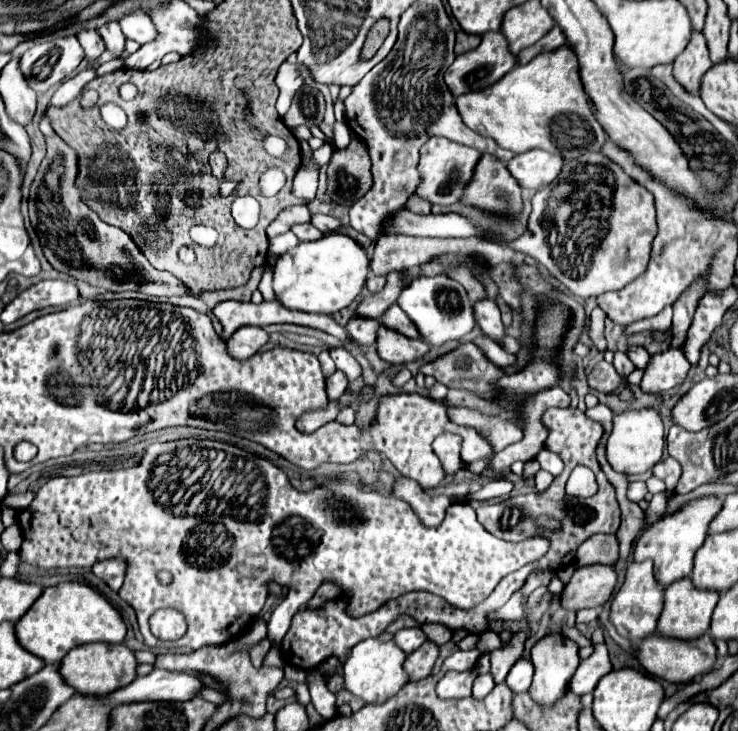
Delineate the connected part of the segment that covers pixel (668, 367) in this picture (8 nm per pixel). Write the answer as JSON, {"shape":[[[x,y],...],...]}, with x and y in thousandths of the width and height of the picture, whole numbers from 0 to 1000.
{"shape":[[[902,479],[894,484],[881,487],[881,495],[873,506],[867,531],[878,539],[894,539],[908,531],[921,528],[930,520],[930,512],[935,506],[935,495],[927,490],[921,479]]]}

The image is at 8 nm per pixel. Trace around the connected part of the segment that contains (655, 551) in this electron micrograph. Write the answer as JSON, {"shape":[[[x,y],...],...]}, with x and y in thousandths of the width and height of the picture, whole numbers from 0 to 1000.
{"shape":[[[946,681],[927,692],[921,692],[916,700],[897,706],[889,717],[875,722],[870,733],[864,736],[859,747],[859,766],[870,769],[875,763],[886,766],[886,785],[889,793],[897,802],[911,799],[913,793],[921,793],[927,788],[935,788],[940,777],[940,758],[954,744],[959,733],[959,720],[970,709],[970,703],[978,698],[976,681]]]}

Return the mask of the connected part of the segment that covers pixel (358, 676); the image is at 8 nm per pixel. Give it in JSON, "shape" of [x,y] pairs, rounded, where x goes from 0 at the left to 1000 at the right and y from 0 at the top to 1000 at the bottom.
{"shape":[[[499,873],[485,878],[466,906],[469,944],[501,963],[526,958],[556,930],[547,917],[547,903],[550,903],[550,895],[542,892],[542,886],[534,878],[518,878],[512,873]]]}

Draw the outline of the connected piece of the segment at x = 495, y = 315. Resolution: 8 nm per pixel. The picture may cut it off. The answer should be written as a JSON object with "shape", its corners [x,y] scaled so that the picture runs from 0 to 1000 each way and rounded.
{"shape":[[[653,410],[642,416],[642,432],[645,443],[653,449],[653,454],[667,462],[672,471],[680,471],[683,462],[683,443],[678,438],[678,424],[669,410]]]}

